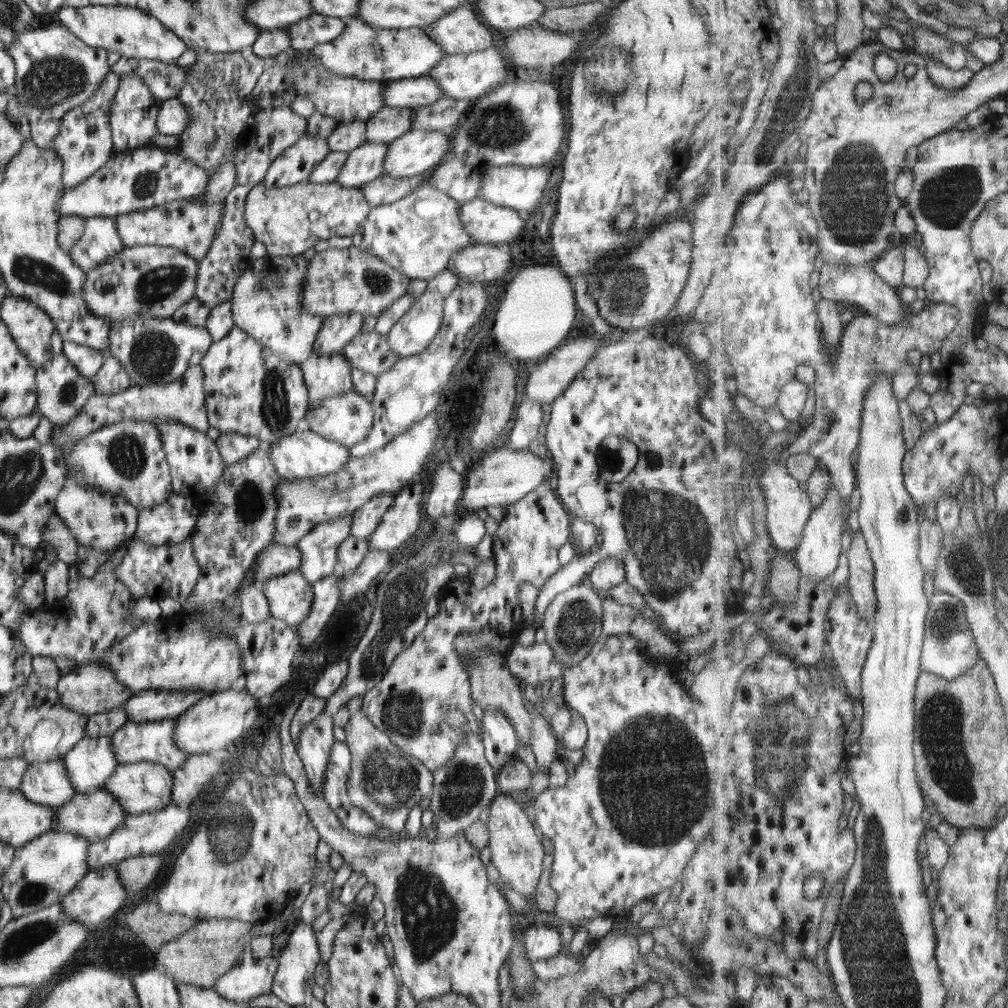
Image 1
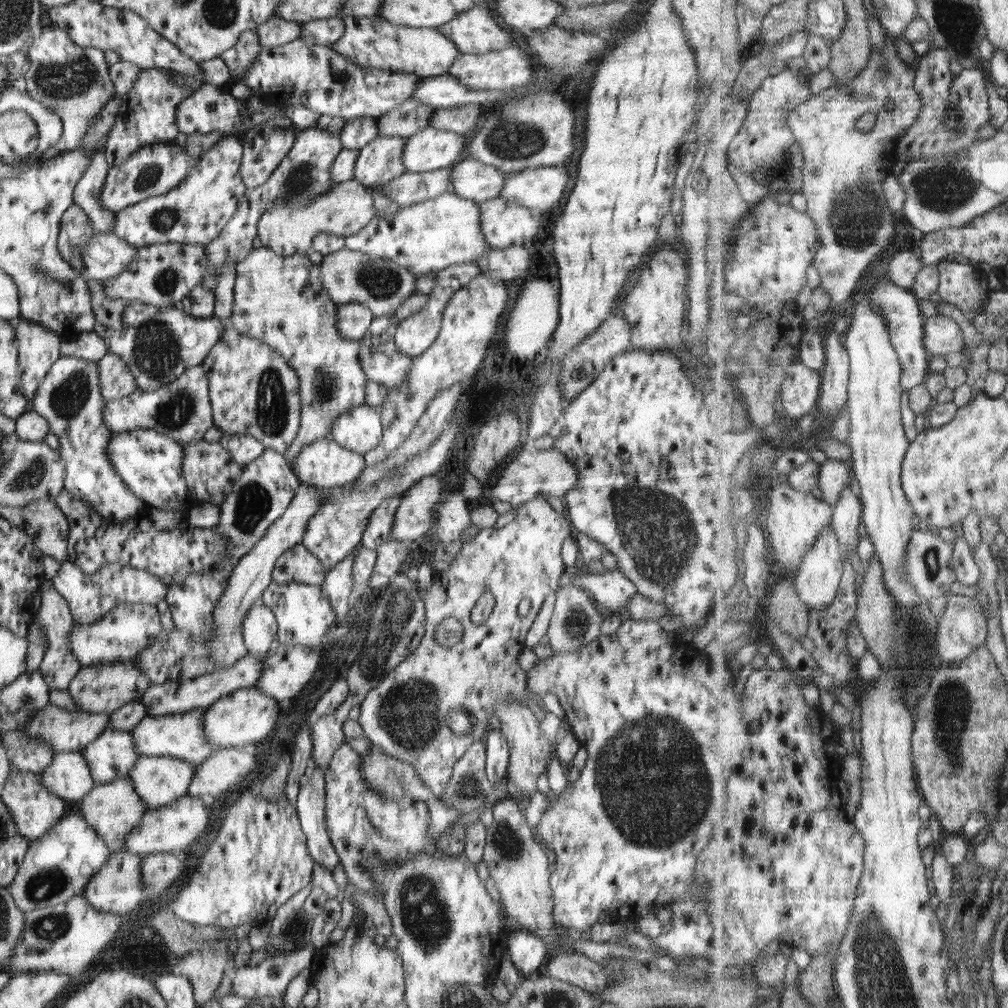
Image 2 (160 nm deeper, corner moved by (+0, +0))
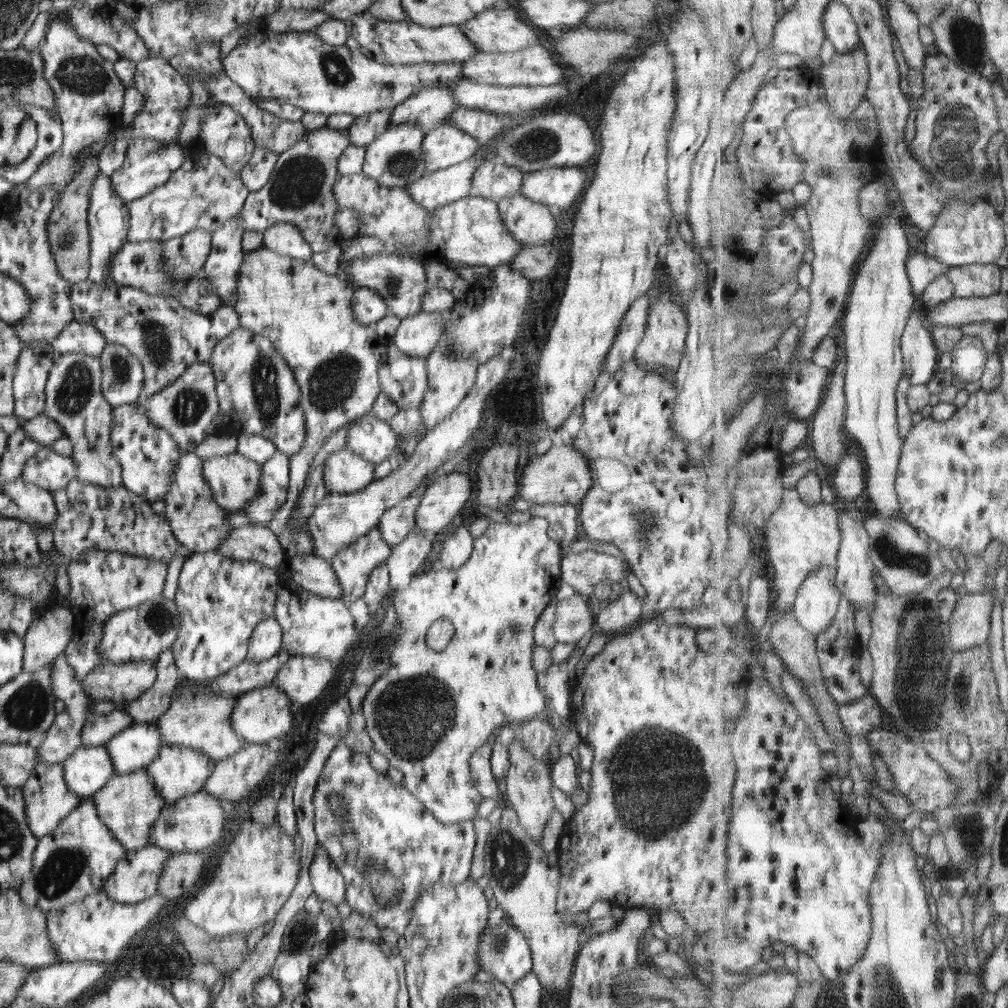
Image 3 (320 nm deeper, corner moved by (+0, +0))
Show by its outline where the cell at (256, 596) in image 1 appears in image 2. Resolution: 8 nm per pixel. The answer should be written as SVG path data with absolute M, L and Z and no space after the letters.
M261 601L252 605L243 618L243 641L247 654L264 657L277 638L277 620L275 614Z

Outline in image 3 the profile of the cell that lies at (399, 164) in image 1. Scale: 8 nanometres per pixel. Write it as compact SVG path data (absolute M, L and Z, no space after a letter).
M445 122L425 134L422 141L426 171L444 170L464 162L478 150L479 142L456 125Z

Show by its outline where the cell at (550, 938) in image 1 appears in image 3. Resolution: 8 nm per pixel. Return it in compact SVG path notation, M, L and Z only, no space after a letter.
M507 918L493 928L490 925L485 926L477 944L477 960L481 970L490 972L508 987L530 974L533 967L532 951L528 943Z

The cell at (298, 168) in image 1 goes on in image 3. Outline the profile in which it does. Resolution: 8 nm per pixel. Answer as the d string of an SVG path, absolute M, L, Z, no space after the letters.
M324 126L308 130L294 146L279 154L270 180L260 190L249 192L243 203L242 236L248 231L264 234L273 223L290 222L297 226L314 253L341 244L343 235L334 223L334 213L338 206L332 189L340 175L337 172L340 155L350 144L348 129Z

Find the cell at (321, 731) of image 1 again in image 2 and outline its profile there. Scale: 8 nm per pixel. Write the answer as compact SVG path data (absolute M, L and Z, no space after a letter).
M311 764L314 770L306 786L302 786L295 804L299 821L307 836L308 853L314 863L331 873L338 866L339 857L325 829L326 772Z

